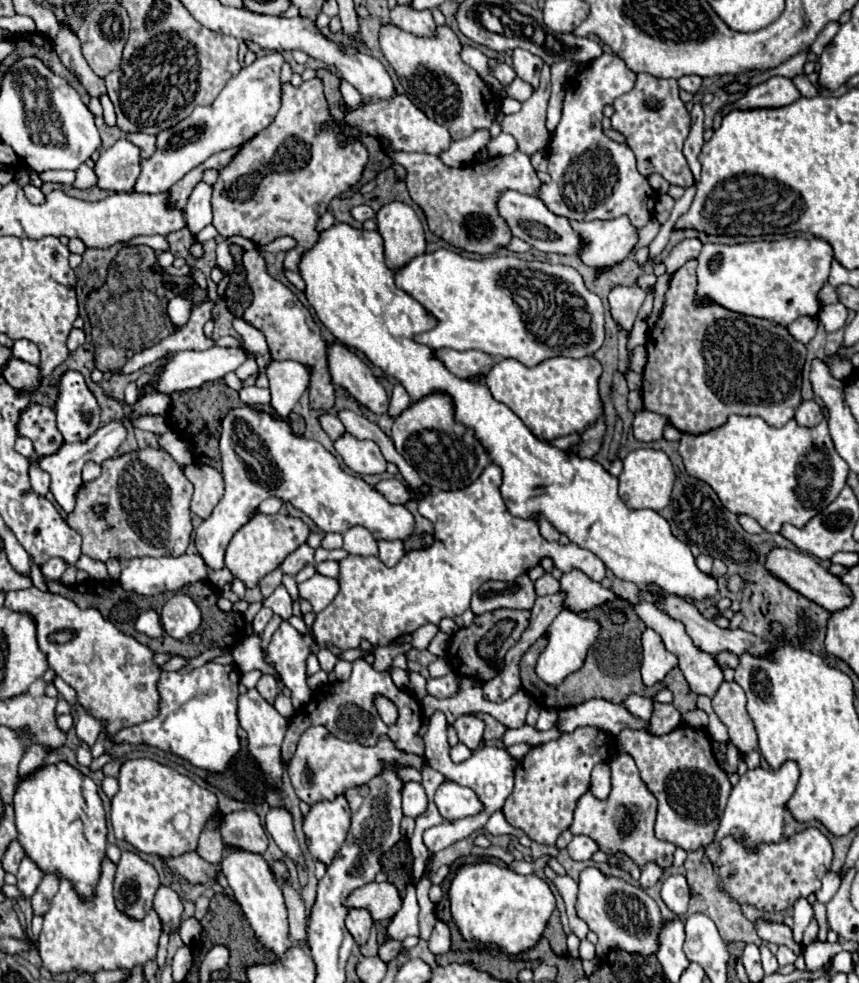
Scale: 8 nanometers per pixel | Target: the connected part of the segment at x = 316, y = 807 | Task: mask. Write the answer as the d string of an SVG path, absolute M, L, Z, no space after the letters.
M344 796L312 804L304 816L304 834L308 850L316 860L328 864L342 846L350 828L350 808Z

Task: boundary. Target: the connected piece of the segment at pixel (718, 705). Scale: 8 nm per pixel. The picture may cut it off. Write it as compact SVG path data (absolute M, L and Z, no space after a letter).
M734 680L722 682L716 696L712 698L712 708L718 718L728 726L730 740L742 754L748 754L758 746L752 718L746 712L744 690Z

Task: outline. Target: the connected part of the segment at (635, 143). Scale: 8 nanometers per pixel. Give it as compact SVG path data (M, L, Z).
M638 74L632 92L620 96L612 106L612 128L626 138L626 144L636 154L638 172L642 176L660 174L666 182L682 188L694 184L686 158L682 156L682 144L690 130L690 114L678 96L674 78L662 80L650 74Z

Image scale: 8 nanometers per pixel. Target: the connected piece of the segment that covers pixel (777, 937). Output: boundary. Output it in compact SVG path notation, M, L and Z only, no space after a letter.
M760 920L754 926L756 926L758 936L762 940L780 942L780 944L792 948L796 954L802 954L802 946L792 940L792 930L788 926L784 926L784 924L768 924L768 922L760 922Z

